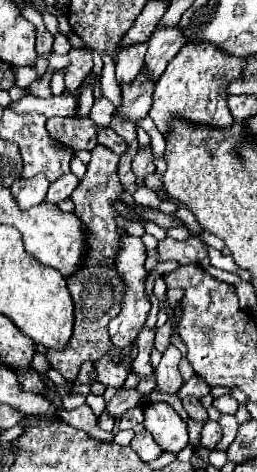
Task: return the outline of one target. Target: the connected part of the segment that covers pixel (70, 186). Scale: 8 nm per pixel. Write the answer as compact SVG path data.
M72 173L62 175L62 179L56 179L56 181L50 185L48 195L46 195L46 201L50 201L50 203L60 203L60 201L68 199L70 193L78 187L78 183L80 183L80 181L78 181L76 175L72 175Z

